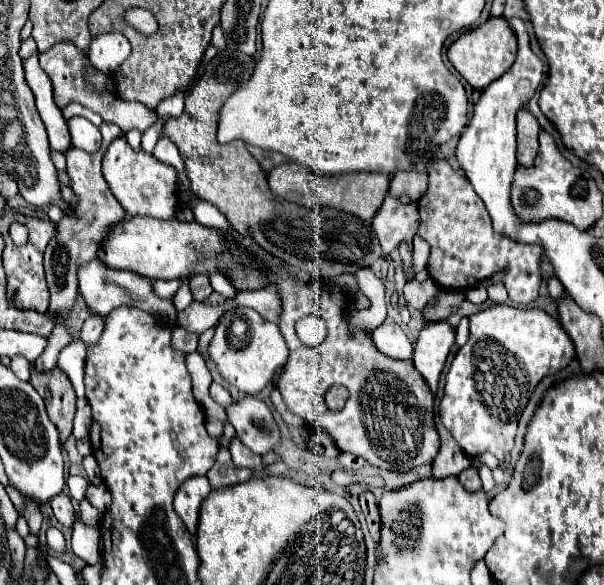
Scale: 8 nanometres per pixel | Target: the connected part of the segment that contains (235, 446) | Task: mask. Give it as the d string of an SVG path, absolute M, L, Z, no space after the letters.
M235 436L229 444L229 450L231 450L231 456L233 456L233 462L237 468L251 468L251 470L261 470L263 468L263 462L261 462L261 456L255 456L251 454L245 444Z

